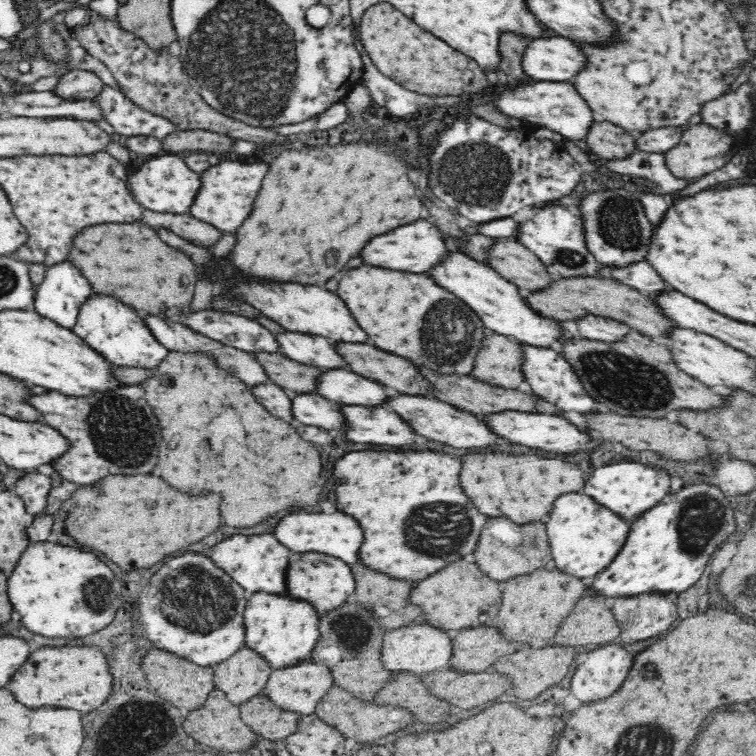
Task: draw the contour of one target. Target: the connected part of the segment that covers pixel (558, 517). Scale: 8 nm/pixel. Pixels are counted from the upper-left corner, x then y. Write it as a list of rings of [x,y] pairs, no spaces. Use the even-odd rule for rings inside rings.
[[[570,492],[554,502],[546,520],[546,532],[556,568],[578,578],[590,578],[616,556],[620,544],[624,544],[624,536],[628,536],[628,524],[616,520],[610,512],[604,512],[604,508],[596,508],[596,502],[590,496]]]

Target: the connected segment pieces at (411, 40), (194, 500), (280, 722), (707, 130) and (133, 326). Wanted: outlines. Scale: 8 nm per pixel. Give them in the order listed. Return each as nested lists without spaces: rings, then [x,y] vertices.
[[[388,2],[370,6],[362,16],[359,29],[361,42],[378,70],[412,92],[428,96],[460,96],[488,93],[492,86],[486,72],[476,64],[474,58],[454,50],[444,40],[432,36],[432,32],[422,32],[414,20],[404,16]]]
[[[138,474],[108,476],[100,480],[100,490],[98,484],[84,486],[62,504],[62,510],[68,512],[66,530],[78,544],[100,550],[124,570],[140,570],[164,564],[172,552],[212,534],[220,526],[218,504],[220,496],[188,496],[156,476]]]
[[[254,696],[248,702],[242,702],[238,708],[240,708],[242,722],[248,724],[250,730],[262,738],[280,740],[280,738],[288,736],[288,732],[292,732],[292,728],[296,728],[298,714],[276,708],[264,696]]]
[[[698,123],[686,127],[682,134],[682,142],[670,150],[663,152],[665,167],[672,176],[680,180],[700,178],[714,170],[722,168],[734,156],[736,150],[732,148],[731,136],[719,130],[713,130],[707,124]]]
[[[94,292],[82,306],[73,326],[76,335],[82,337],[90,347],[102,353],[108,361],[116,365],[130,365],[144,368],[156,368],[169,351],[146,326],[144,318],[136,314],[134,308],[120,302],[116,296],[106,296]]]

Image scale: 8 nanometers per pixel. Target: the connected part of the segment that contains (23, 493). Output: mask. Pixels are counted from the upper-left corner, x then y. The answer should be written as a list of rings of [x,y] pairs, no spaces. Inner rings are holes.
[[[26,474],[20,480],[14,480],[16,492],[30,514],[38,514],[46,508],[46,494],[50,492],[50,478],[46,474]]]

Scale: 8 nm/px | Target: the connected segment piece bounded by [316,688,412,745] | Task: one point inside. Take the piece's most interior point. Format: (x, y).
(362, 720)

